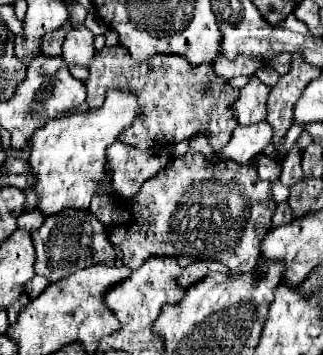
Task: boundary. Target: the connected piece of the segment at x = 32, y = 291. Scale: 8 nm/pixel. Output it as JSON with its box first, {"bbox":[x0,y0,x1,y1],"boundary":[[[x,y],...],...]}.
{"bbox":[25,275,49,300],"boundary":[[[35,275],[33,280],[29,280],[29,284],[25,284],[25,296],[31,300],[31,298],[37,298],[45,288],[47,288],[49,280],[45,276]]]}

